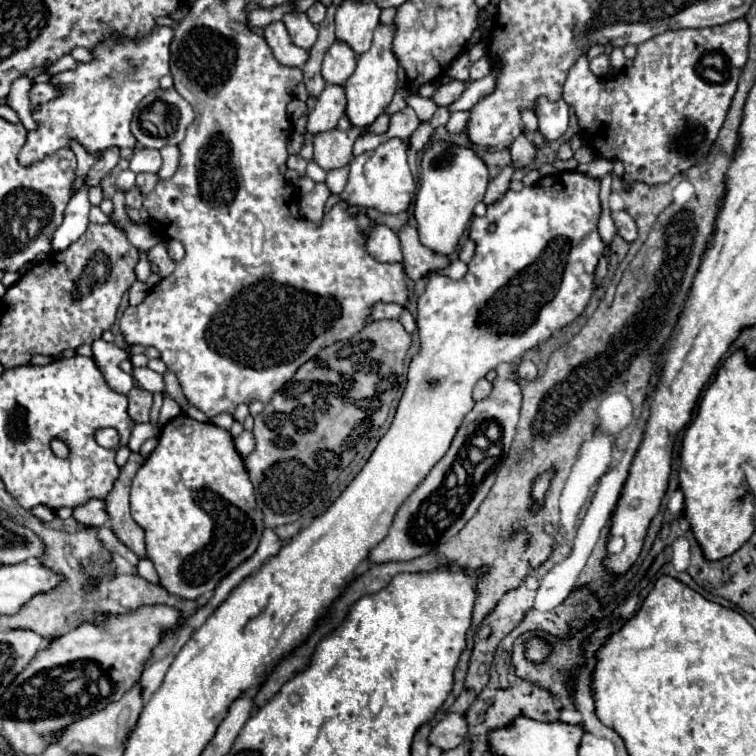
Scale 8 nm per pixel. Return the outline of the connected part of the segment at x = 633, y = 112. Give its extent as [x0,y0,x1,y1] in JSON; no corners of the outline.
[564,19,748,185]

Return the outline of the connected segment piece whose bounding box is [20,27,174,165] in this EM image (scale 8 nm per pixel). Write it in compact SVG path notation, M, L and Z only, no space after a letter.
M156 27L142 41L106 41L98 45L92 63L78 63L74 71L54 75L52 83L62 85L62 95L44 105L34 107L32 115L38 121L38 131L28 133L28 141L20 151L20 163L30 165L40 157L68 145L68 139L78 139L88 153L106 151L108 147L136 147L130 131L130 121L138 103L160 87L160 79L170 73L170 43L172 27Z

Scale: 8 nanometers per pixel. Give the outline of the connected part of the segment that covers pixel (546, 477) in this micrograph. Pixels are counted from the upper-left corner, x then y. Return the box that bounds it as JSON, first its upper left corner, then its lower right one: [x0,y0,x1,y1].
[532,471,552,511]

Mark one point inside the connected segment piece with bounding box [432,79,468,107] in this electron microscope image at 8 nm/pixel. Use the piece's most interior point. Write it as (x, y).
(448, 93)

